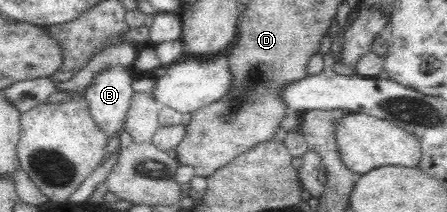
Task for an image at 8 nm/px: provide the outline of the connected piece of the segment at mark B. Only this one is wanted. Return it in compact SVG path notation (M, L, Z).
M117 64L97 72L86 87L85 99L89 102L91 116L110 138L125 123L135 77L137 73L132 65Z

